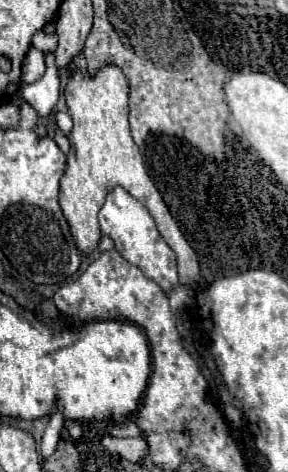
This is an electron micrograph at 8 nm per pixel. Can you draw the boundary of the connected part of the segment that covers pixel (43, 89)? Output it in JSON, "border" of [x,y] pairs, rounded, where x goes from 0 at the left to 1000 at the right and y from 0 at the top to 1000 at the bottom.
{"border":[[[160,114],[160,157],[111,174],[111,178],[83,178],[69,186],[76,195],[76,212],[97,216],[132,246],[174,246],[174,237],[188,233],[208,191],[201,191],[201,144],[188,136],[188,114]]]}

